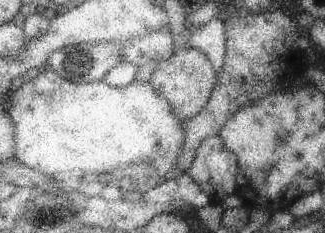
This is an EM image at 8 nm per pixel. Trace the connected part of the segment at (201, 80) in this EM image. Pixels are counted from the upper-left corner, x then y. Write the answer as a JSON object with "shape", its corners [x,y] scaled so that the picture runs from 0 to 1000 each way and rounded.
{"shape":[[[572,197],[569,210],[542,215],[523,249],[486,266],[458,356],[526,446],[532,485],[566,524],[603,498],[640,446],[671,343],[674,322],[640,240],[606,206]]]}

